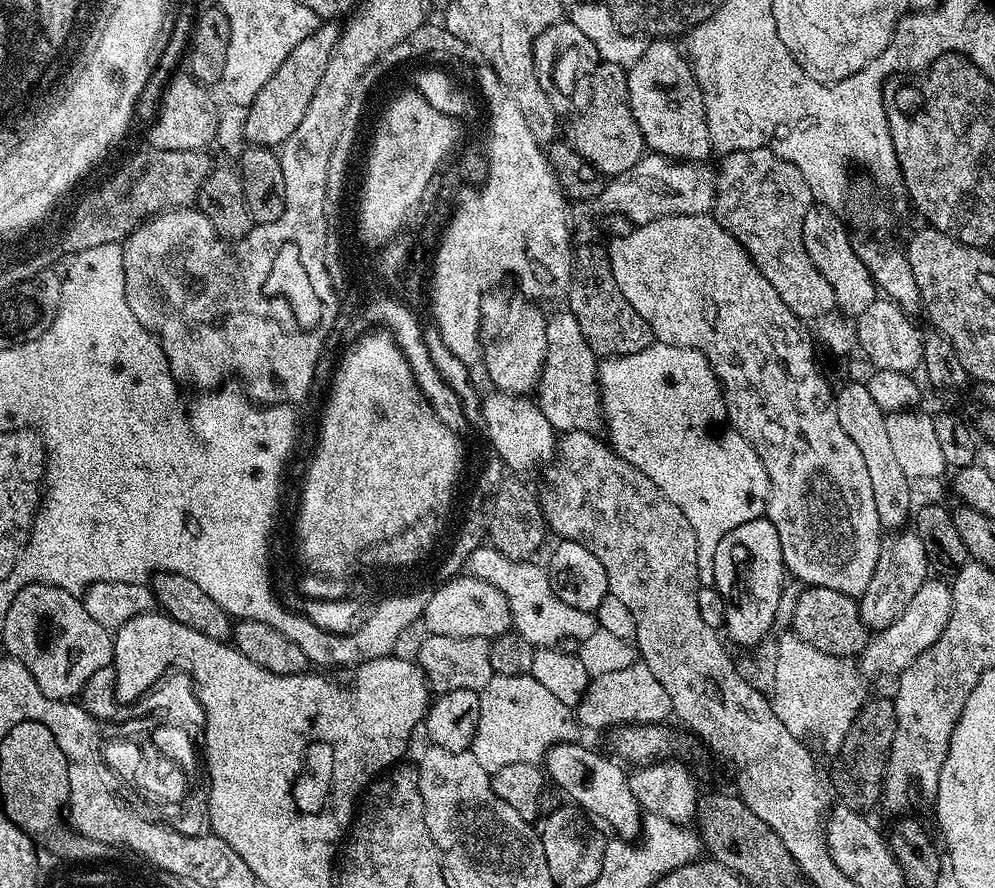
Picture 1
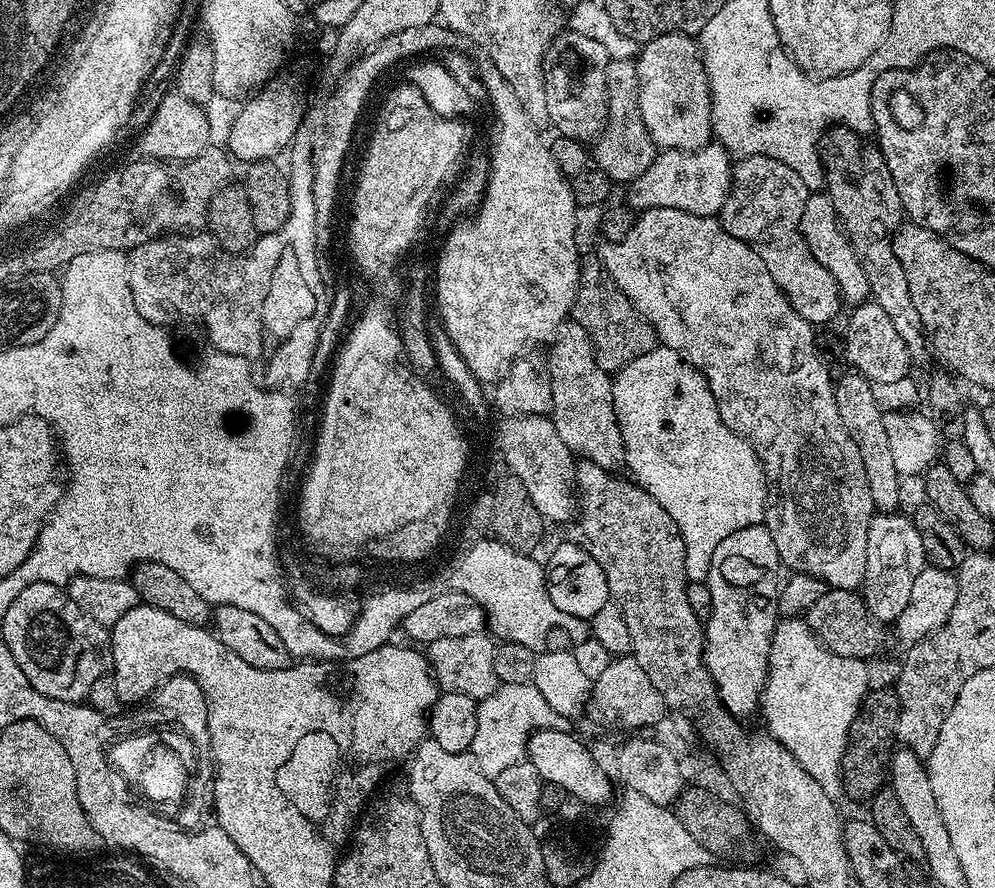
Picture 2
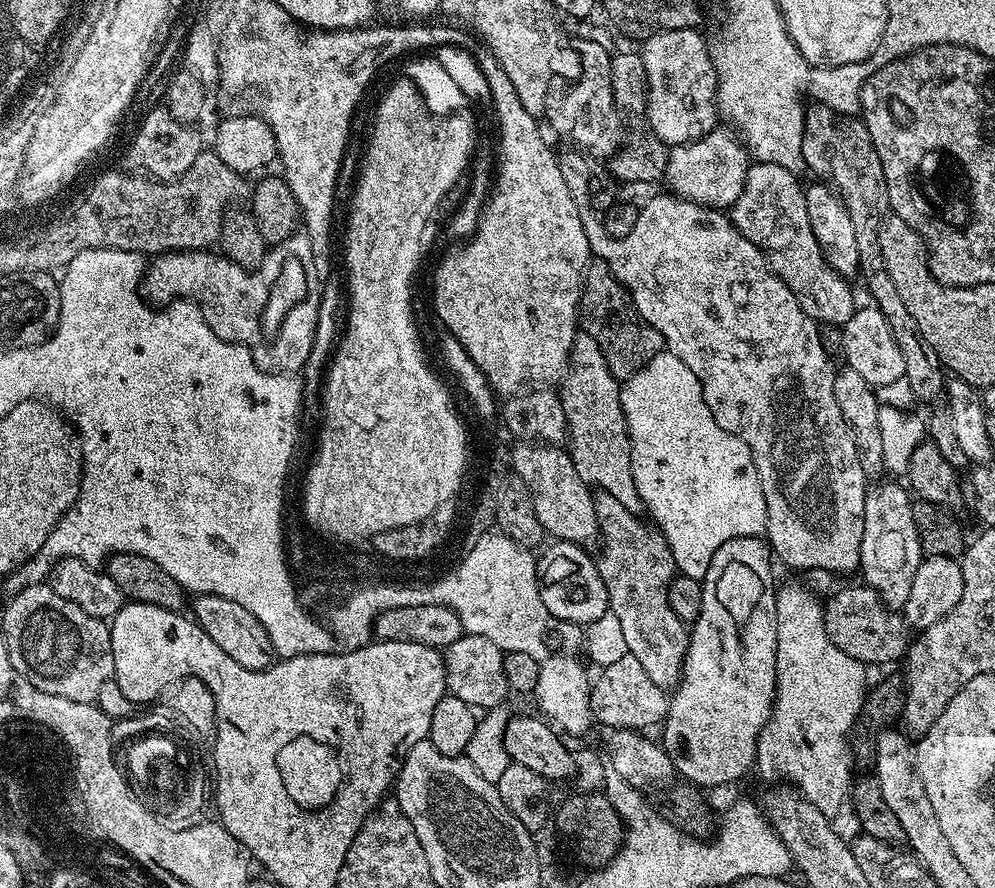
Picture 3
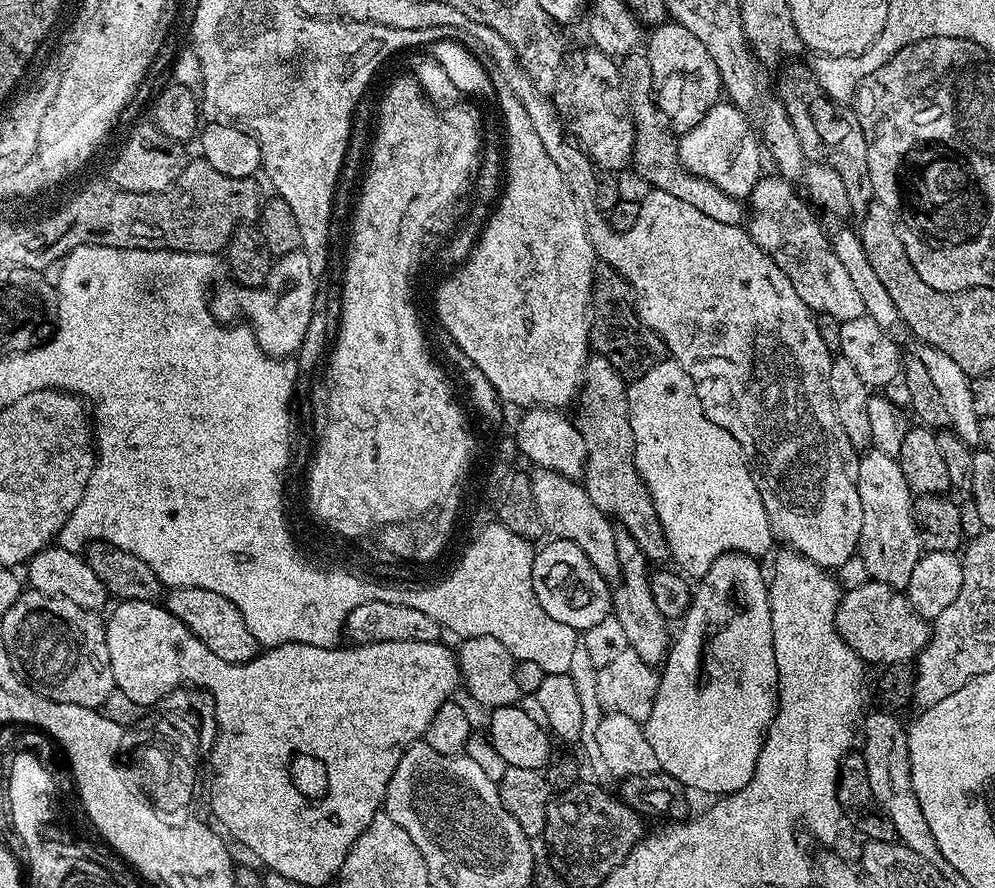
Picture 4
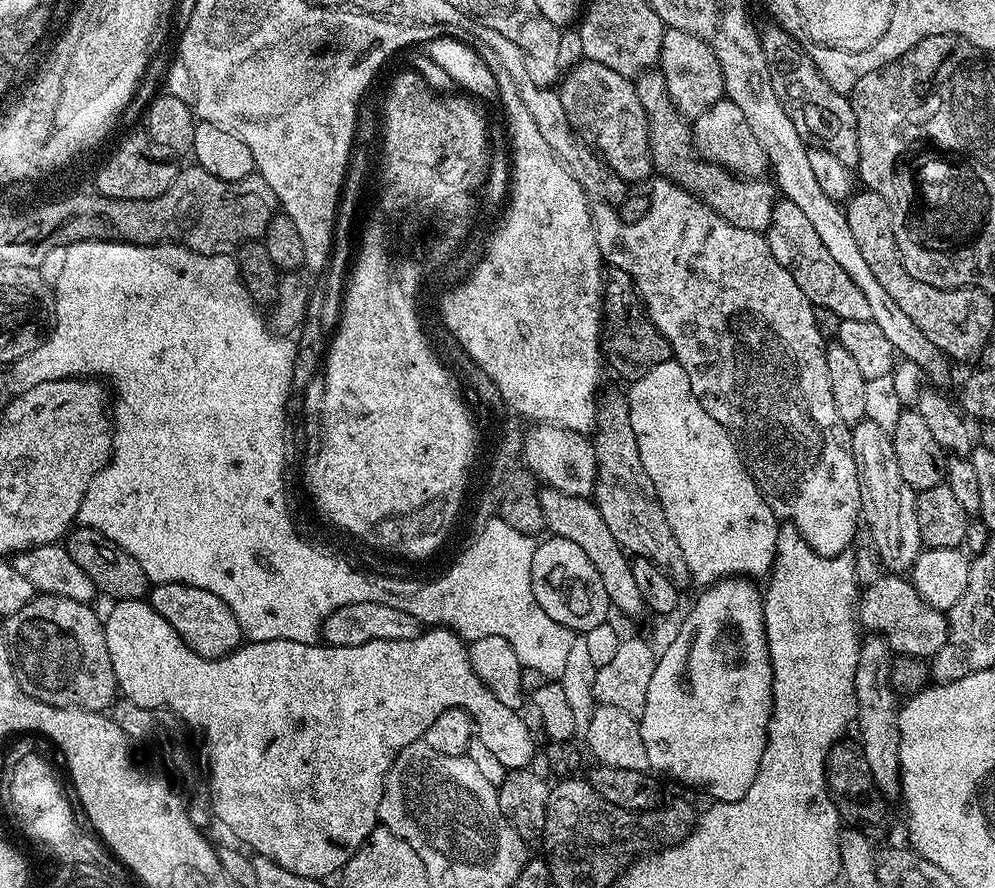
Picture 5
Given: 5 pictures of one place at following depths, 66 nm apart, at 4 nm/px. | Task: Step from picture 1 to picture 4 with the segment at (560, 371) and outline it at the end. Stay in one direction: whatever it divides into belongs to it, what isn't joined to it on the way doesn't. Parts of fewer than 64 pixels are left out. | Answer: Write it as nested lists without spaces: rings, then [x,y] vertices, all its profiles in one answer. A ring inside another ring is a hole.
[[[592,354],[584,363],[584,378],[575,408],[574,423],[582,434],[582,442],[586,442],[586,454],[588,455],[584,463],[582,483],[594,501],[594,506],[598,506],[598,510],[602,510],[623,531],[628,532],[630,538],[638,542],[638,546],[644,551],[649,561],[667,561],[669,559],[668,543],[666,534],[662,530],[662,522],[658,522],[658,510],[654,510],[650,490],[644,485],[636,469],[636,443],[634,442],[634,430],[630,430],[630,418],[628,417],[628,384],[620,377],[618,370],[614,370],[614,366],[606,362],[606,358]]]

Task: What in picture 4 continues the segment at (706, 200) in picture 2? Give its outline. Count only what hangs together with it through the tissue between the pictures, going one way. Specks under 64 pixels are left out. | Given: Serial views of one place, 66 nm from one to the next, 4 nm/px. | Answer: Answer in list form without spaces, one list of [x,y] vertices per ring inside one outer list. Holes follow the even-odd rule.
[[[731,102],[714,105],[706,114],[706,118],[702,118],[702,122],[698,122],[698,126],[694,126],[679,137],[680,161],[684,169],[698,178],[706,178],[710,182],[714,182],[714,186],[726,190],[726,194],[730,194],[736,199],[751,197],[754,186],[760,181],[762,175],[762,169],[760,169],[762,144],[753,125],[752,128],[748,125],[748,120],[749,117]]]

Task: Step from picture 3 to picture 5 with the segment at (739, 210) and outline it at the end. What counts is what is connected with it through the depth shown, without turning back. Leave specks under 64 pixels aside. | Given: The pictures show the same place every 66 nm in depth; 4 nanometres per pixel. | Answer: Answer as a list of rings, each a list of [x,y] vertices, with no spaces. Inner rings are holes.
[[[783,198],[777,199],[766,235],[770,254],[779,264],[786,266],[786,270],[790,270],[794,282],[798,282],[798,290],[806,294],[806,298],[813,306],[833,312],[840,320],[872,319],[870,306],[862,290],[858,290],[854,278],[850,278],[850,274],[846,274],[846,270],[842,270],[842,266],[834,262],[830,250],[826,250],[822,238],[818,238],[818,233],[814,231],[810,218],[806,218],[806,214],[802,214],[802,210],[794,206],[794,202]]]

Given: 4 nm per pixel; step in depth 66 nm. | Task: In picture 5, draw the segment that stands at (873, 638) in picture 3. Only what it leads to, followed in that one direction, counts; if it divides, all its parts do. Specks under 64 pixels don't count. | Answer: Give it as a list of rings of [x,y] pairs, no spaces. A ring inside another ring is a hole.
[[[884,574],[858,596],[858,624],[865,633],[884,637],[893,653],[931,658],[948,637],[948,618],[918,594],[911,579],[900,574]]]

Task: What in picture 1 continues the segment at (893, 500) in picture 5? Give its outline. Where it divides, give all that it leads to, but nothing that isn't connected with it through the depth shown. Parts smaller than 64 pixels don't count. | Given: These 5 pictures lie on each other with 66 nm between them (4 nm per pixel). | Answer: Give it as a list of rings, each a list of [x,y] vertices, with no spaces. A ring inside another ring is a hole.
[[[896,530],[885,535],[880,542],[878,566],[874,566],[874,578],[870,578],[870,586],[866,586],[864,595],[859,597],[860,617],[870,630],[879,630],[890,626],[910,606],[910,598],[918,594],[918,586],[922,586],[930,576],[930,565],[926,550],[922,550],[922,542],[912,530]]]

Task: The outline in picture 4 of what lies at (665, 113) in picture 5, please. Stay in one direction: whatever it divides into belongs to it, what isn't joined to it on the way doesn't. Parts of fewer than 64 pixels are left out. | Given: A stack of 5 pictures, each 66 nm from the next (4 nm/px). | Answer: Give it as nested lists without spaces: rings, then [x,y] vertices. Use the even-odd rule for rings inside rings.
[[[637,50],[627,57],[626,64],[632,71],[632,81],[629,84],[627,81],[626,84],[626,99],[636,127],[631,167],[636,168],[637,174],[648,183],[648,186],[674,194],[674,198],[682,198],[682,202],[690,202],[690,206],[694,206],[694,210],[702,210],[702,214],[714,218],[714,222],[743,225],[746,220],[746,208],[739,199],[726,194],[726,190],[714,186],[714,182],[690,174],[682,166],[677,137],[664,117],[660,115],[660,109],[656,107],[652,91],[650,62],[647,55],[643,51]]]

